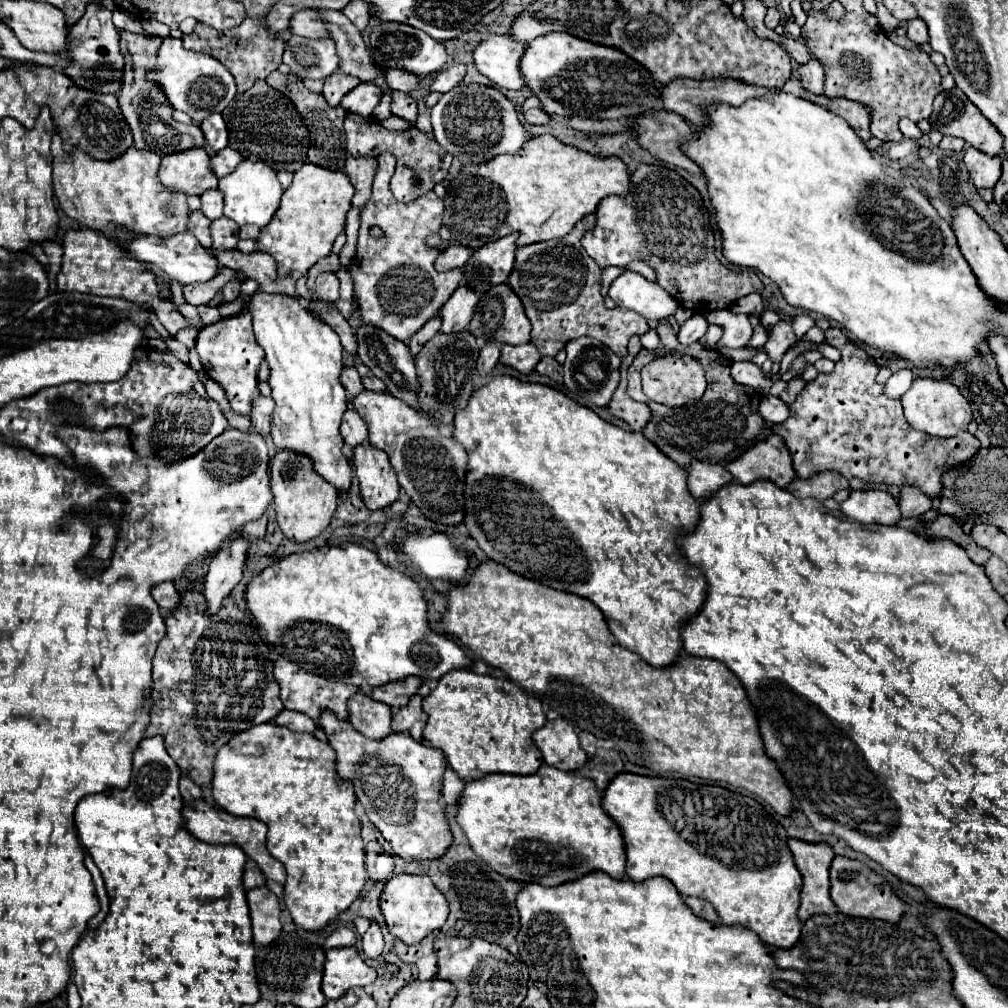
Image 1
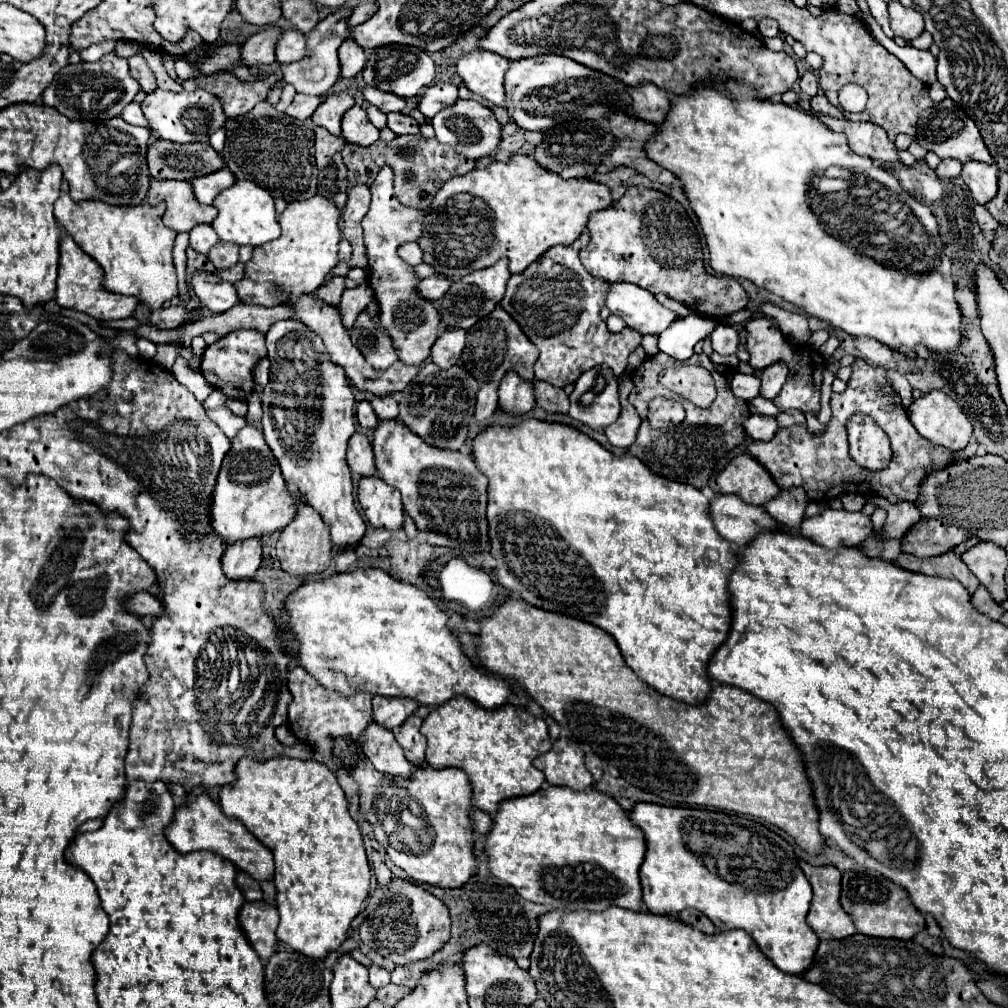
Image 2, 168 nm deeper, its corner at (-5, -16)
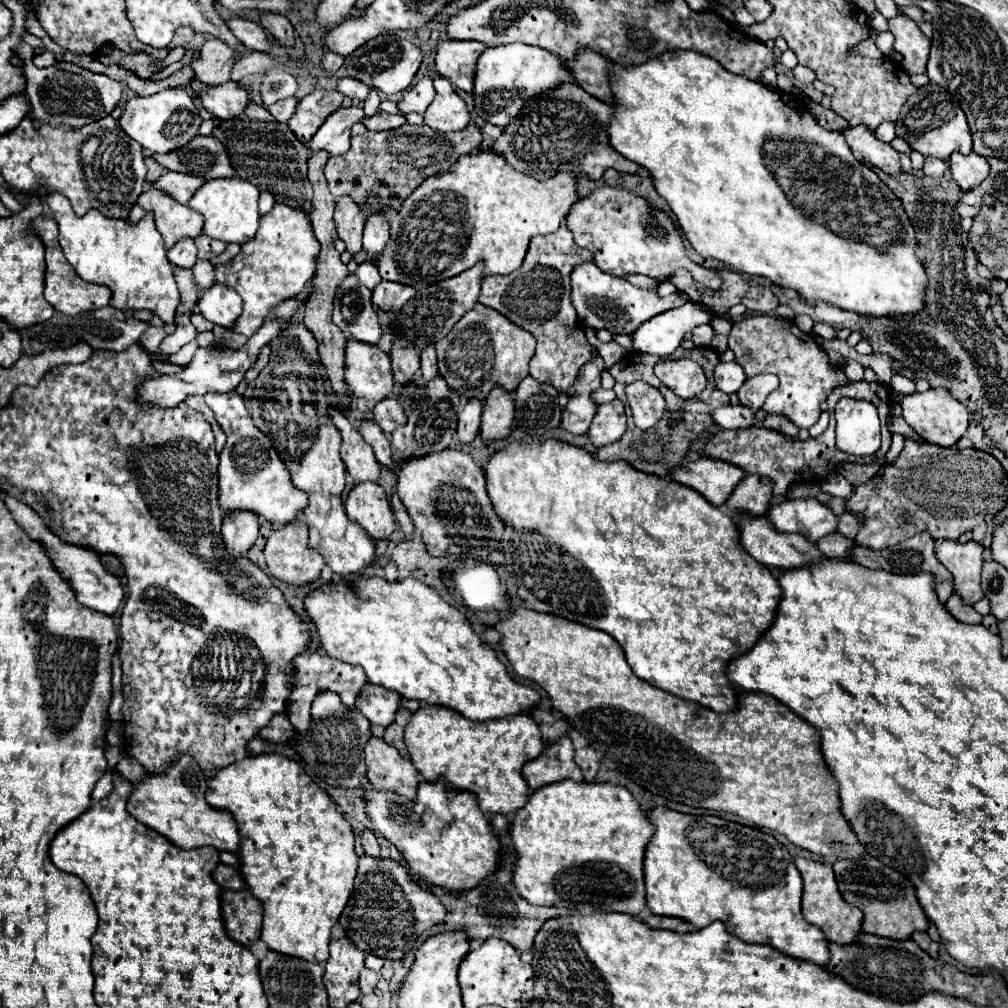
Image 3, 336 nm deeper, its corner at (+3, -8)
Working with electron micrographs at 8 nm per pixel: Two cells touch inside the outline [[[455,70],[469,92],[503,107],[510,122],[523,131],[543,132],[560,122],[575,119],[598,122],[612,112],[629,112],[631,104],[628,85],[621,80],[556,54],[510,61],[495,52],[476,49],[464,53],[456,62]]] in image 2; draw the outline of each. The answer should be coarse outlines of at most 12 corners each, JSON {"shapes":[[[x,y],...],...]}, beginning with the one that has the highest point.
{"shapes":[[[476,49],[455,70],[469,92],[504,107],[510,60]],[[556,54],[510,61],[504,109],[537,132],[629,112],[625,85]]]}

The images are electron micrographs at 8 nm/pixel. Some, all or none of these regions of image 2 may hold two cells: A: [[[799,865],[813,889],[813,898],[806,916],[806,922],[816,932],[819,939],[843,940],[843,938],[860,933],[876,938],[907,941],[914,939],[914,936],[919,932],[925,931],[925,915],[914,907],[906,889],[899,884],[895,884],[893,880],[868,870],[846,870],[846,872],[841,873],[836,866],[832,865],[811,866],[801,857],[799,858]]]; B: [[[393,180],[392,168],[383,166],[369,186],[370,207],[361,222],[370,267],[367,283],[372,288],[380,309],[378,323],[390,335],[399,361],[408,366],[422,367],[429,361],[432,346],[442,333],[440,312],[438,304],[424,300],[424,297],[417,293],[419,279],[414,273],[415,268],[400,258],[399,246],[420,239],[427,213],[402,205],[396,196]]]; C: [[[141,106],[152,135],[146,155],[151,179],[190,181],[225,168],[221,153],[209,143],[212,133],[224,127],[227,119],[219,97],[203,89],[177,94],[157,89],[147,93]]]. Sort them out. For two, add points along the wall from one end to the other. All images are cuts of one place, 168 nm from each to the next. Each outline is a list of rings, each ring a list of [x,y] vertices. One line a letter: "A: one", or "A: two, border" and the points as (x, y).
A: two, border (842, 873), (840, 878), (840, 905), (851, 918), (857, 932)
B: one
C: two, border (152, 140), (157, 138), (178, 143), (208, 142)

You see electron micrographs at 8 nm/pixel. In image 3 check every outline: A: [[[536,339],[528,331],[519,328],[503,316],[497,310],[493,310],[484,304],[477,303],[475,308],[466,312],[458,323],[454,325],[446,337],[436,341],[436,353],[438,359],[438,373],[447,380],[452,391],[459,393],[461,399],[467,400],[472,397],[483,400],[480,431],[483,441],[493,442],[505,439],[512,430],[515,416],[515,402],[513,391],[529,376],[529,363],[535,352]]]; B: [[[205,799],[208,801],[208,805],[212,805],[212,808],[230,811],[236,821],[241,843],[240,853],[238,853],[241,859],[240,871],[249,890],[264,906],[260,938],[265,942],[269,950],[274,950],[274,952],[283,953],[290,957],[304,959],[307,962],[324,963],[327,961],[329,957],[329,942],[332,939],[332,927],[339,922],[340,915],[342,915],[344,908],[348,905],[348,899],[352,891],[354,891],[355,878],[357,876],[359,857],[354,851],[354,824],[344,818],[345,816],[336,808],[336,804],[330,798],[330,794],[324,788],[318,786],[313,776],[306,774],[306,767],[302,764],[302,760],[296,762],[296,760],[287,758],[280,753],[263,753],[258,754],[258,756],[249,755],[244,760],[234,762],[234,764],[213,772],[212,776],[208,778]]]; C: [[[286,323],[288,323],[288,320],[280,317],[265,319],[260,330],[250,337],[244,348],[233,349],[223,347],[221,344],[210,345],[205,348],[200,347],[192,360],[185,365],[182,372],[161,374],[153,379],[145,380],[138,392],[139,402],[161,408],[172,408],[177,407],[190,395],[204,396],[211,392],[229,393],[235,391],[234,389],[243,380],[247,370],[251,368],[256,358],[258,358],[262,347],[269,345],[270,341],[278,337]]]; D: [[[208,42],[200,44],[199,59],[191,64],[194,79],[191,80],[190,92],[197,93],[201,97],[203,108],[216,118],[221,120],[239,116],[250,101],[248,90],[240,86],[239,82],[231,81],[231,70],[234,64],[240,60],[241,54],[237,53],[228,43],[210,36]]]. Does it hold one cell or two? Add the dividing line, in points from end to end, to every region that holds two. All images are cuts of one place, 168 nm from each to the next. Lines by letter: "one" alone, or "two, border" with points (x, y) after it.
A: two, border (512, 392), (497, 384), (483, 400)
B: one
C: one
D: two, border (194, 79), (208, 84), (230, 81)

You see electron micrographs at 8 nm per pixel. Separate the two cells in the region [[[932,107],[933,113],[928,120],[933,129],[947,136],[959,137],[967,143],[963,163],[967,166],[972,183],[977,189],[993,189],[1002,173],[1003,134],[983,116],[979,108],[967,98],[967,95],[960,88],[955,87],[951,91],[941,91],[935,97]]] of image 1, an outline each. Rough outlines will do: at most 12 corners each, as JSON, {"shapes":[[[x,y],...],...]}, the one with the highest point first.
{"shapes":[[[960,88],[935,97],[933,129],[1004,156],[1003,134]],[[970,146],[963,163],[977,189],[993,189],[1002,157]]]}

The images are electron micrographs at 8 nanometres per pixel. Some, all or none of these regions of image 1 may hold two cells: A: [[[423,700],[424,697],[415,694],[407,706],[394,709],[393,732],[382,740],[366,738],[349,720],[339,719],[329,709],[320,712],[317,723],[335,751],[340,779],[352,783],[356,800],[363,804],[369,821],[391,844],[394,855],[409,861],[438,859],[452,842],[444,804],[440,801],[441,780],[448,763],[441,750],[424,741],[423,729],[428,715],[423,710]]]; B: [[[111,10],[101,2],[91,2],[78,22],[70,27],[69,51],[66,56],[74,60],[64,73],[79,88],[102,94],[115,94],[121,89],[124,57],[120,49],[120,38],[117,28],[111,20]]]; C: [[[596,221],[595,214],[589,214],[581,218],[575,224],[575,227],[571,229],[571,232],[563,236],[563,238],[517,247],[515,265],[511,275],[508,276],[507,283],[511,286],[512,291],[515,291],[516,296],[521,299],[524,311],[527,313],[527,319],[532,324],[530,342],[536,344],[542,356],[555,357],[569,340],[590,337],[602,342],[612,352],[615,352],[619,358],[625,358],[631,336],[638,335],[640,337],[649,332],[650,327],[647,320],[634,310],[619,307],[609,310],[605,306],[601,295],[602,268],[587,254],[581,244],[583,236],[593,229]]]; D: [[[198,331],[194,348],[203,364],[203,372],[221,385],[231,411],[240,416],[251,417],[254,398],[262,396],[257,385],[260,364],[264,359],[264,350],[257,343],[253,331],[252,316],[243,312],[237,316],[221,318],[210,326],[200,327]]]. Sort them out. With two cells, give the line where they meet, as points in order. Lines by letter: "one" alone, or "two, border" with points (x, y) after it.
A: two, border (393, 732), (407, 732), (417, 741), (424, 742)
B: one
C: one
D: one

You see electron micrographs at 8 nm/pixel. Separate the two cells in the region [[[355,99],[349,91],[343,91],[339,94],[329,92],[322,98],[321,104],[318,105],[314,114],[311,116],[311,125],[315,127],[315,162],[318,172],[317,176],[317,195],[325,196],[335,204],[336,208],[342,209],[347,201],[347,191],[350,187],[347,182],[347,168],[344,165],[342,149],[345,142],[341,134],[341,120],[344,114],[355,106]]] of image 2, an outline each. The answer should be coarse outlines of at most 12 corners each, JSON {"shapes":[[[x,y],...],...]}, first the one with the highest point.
{"shapes":[[[349,91],[329,92],[311,116],[313,127],[341,134],[344,114],[355,106]],[[315,127],[317,195],[342,211],[350,189],[340,135]]]}

